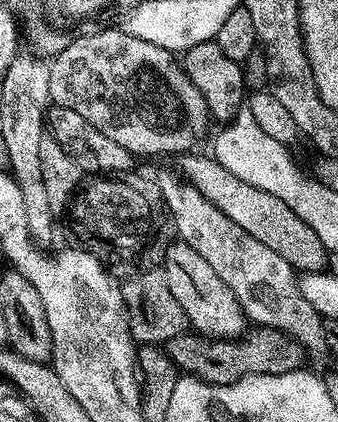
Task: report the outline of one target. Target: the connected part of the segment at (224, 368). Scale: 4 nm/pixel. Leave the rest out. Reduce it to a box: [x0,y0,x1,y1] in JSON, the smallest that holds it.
[165,327,307,386]

